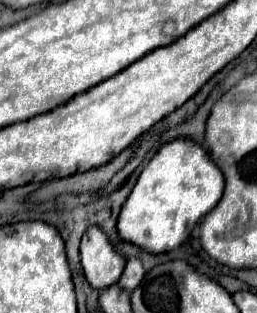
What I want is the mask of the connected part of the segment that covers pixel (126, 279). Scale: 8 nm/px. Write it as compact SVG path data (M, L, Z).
M131 257L131 259L127 261L127 267L125 267L125 271L123 271L121 279L117 281L117 285L119 285L121 289L125 289L125 291L129 291L129 293L131 293L131 291L141 283L143 275L145 275L143 265L139 263L139 259Z

